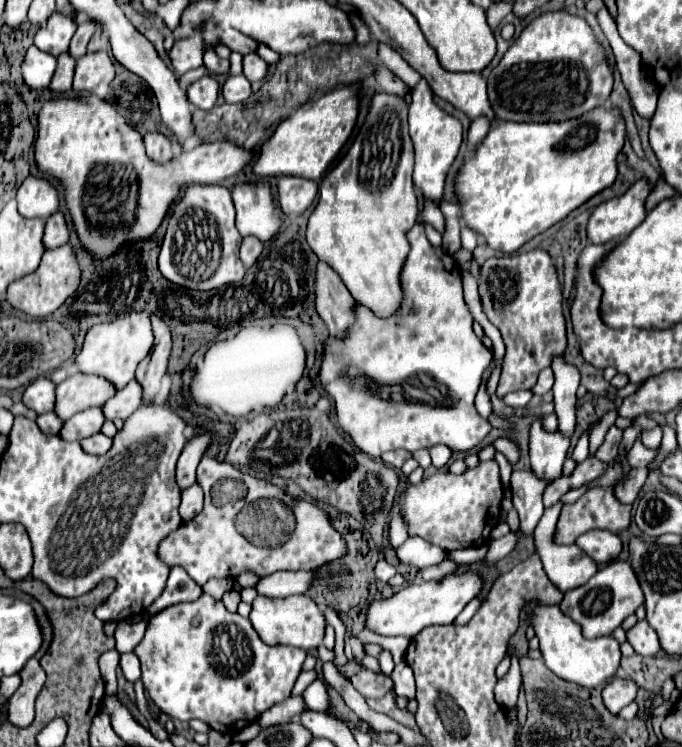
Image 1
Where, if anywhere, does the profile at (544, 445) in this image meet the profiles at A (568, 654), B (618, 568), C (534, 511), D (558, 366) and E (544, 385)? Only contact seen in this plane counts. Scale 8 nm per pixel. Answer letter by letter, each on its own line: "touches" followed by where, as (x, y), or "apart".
A: apart
B: apart
C: touches (538, 476)
D: touches (562, 435)
E: apart

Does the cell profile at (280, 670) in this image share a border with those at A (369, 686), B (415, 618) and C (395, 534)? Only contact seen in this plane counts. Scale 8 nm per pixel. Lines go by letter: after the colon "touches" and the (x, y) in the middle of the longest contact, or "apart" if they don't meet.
A: apart
B: apart
C: apart

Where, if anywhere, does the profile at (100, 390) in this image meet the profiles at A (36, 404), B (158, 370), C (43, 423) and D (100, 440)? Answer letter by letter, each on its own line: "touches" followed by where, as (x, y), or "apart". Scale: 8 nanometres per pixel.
A: touches (54, 397)
B: apart
C: touches (57, 415)
D: apart

